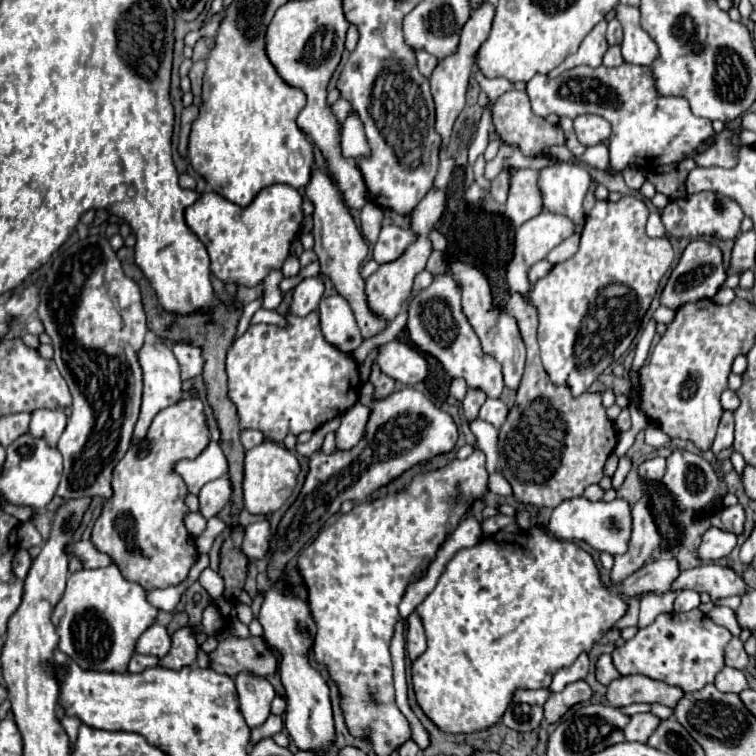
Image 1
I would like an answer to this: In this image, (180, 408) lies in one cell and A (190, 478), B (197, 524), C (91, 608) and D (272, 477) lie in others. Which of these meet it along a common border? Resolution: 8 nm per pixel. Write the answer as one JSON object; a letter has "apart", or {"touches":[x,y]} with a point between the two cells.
{"A":{"touches":[188,459]},"B":{"touches":[188,527]},"C":{"touches":[127,579]},"D":"apart"}

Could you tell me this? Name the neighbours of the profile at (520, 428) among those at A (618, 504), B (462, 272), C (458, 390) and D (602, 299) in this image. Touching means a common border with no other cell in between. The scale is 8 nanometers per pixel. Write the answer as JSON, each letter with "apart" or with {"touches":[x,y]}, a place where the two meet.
{"A":{"touches":[567,499]},"B":{"touches":[523,343]},"C":"apart","D":{"touches":[541,360]}}

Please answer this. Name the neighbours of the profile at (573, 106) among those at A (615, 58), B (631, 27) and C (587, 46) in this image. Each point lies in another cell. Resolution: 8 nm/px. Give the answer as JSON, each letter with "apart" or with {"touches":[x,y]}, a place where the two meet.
{"A":{"touches":[613,66]},"B":{"touches":[636,64]},"C":{"touches":[575,67]}}

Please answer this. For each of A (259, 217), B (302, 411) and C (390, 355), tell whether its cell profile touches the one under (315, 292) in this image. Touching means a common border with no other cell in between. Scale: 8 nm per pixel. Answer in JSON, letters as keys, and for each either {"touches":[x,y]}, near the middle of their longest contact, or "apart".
{"A":"apart","B":{"touches":[303,315]},"C":"apart"}

